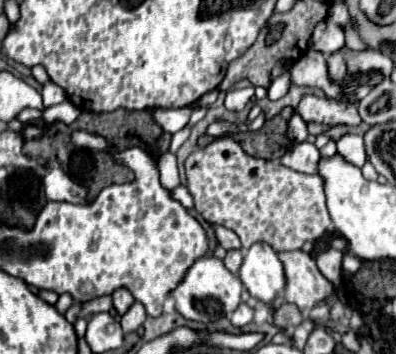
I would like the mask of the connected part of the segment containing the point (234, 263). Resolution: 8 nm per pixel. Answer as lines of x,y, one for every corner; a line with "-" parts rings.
229,250
223,262
225,262
225,266
227,266
233,274
237,274
237,272
239,272
239,266
241,266
241,262
243,262
241,250

